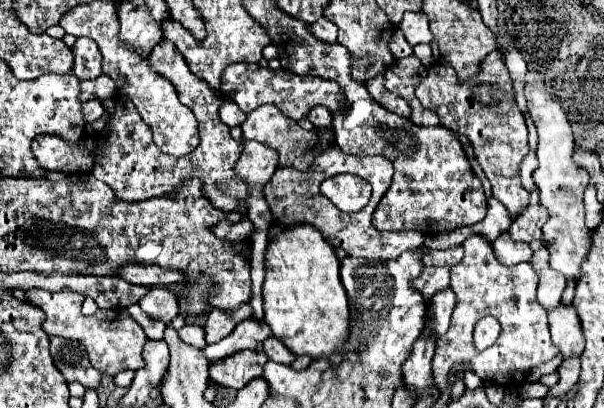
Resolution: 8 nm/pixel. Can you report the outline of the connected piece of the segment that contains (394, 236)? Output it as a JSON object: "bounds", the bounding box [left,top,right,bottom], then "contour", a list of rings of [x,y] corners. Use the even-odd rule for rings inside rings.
{"bounds":[265,145,425,259],"contour":[[[333,145],[331,149],[323,151],[323,155],[319,155],[315,159],[315,163],[307,169],[307,171],[297,171],[297,169],[287,169],[287,167],[279,167],[273,175],[273,179],[265,185],[265,199],[269,203],[269,209],[273,213],[273,221],[275,225],[287,227],[287,225],[295,225],[295,223],[309,223],[313,227],[317,227],[323,237],[333,245],[333,247],[341,247],[343,251],[347,251],[351,257],[365,257],[365,259],[397,259],[403,251],[409,249],[417,249],[423,245],[425,235],[421,231],[377,231],[371,223],[373,211],[377,207],[377,203],[381,201],[383,193],[389,189],[389,181],[393,177],[393,165],[387,157],[353,157],[347,155],[339,149],[339,145]],[[339,173],[349,173],[364,178],[371,187],[371,199],[367,203],[367,207],[363,207],[359,213],[343,213],[339,211],[323,193],[321,193],[321,183],[327,177],[339,175]]]}

